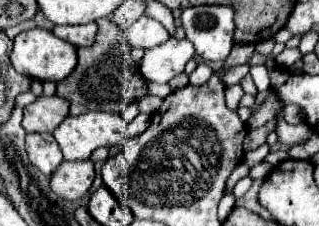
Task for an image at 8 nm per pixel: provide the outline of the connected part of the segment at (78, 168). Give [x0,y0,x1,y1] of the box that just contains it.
[51,159,95,201]

